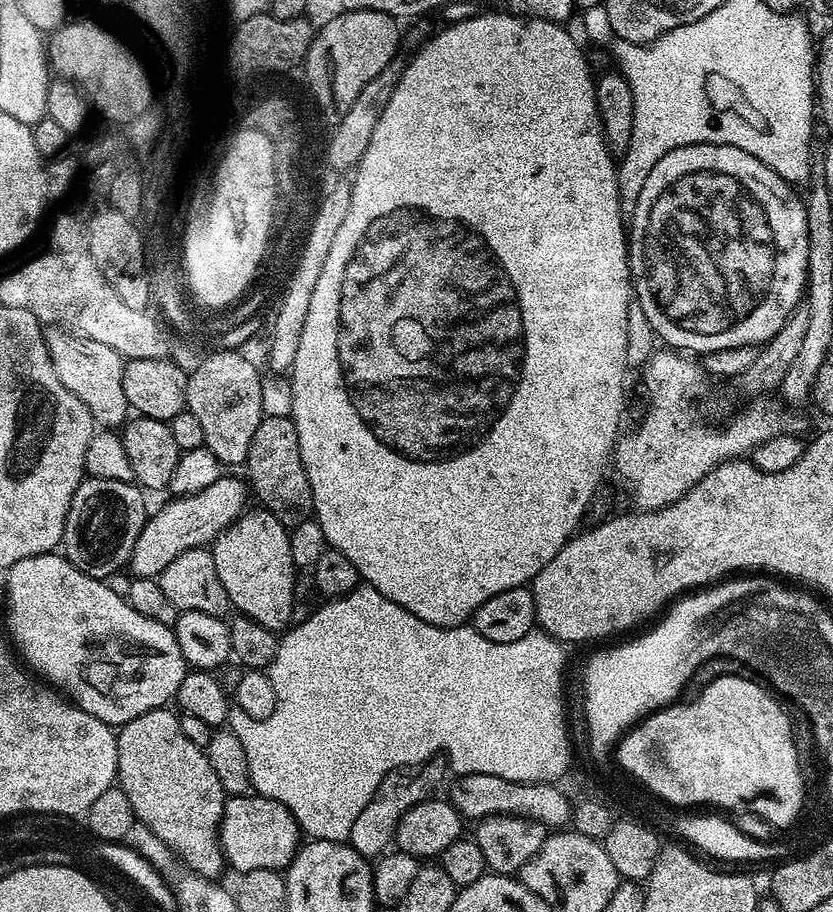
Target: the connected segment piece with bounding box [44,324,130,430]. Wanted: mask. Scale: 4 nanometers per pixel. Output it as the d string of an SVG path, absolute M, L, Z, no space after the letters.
M58 324L44 328L44 341L62 386L66 386L66 390L70 390L70 394L90 410L92 419L101 429L119 429L130 416L124 385L124 357L110 350L110 346L102 346L102 342L82 338Z

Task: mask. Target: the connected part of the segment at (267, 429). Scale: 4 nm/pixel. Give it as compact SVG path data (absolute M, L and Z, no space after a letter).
M291 416L268 417L258 426L250 454L246 461L248 468L247 483L261 505L275 514L286 526L292 526L299 516L313 515L312 491L306 478L306 466L302 466L302 454L298 446L298 430Z

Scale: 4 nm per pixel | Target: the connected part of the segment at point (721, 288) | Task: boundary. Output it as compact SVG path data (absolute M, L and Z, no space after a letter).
M691 144L670 150L646 178L642 194L638 194L636 209L630 214L630 235L628 236L628 267L634 285L634 298L642 306L650 326L654 326L657 337L665 345L688 354L705 354L748 345L763 346L774 339L782 326L801 307L806 296L807 270L807 210L805 201L795 192L793 185L783 180L770 166L758 162L754 154L746 154L738 146L725 144Z

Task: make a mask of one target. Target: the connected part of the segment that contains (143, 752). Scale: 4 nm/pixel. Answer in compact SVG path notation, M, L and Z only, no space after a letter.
M168 706L151 709L118 728L116 779L126 798L130 798L137 821L145 824L188 867L185 869L189 873L216 878L226 868L224 851L220 849L220 820L224 816L226 793L222 782L218 782L218 774L214 774L214 766L210 766L207 751L194 746L194 742L182 734L180 716L170 709Z

